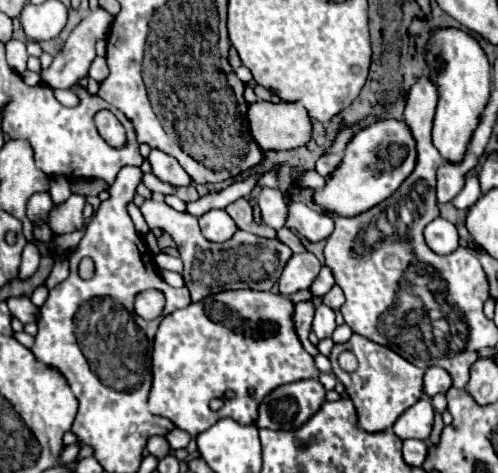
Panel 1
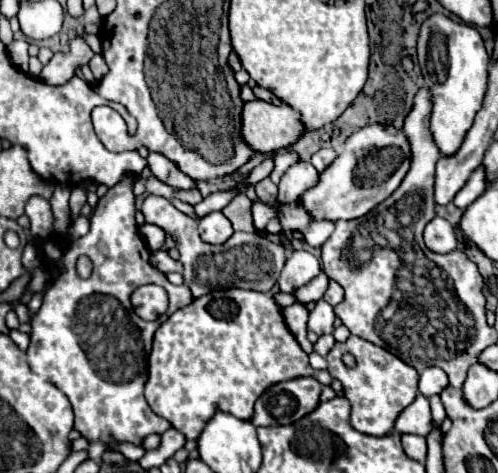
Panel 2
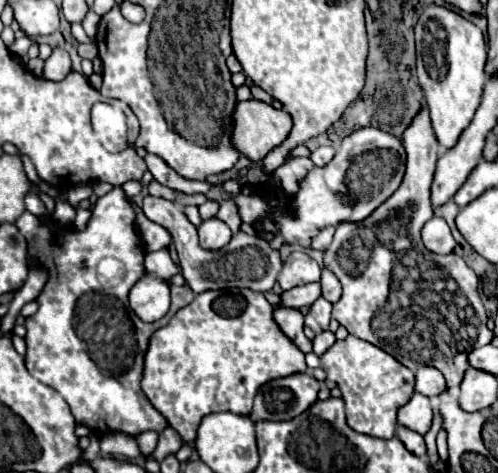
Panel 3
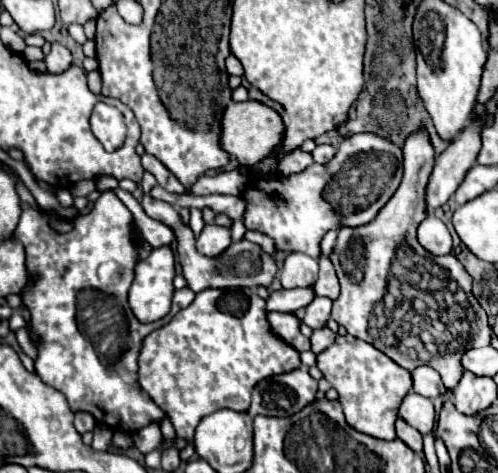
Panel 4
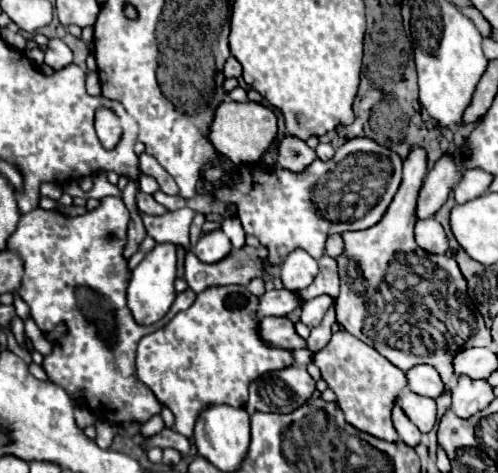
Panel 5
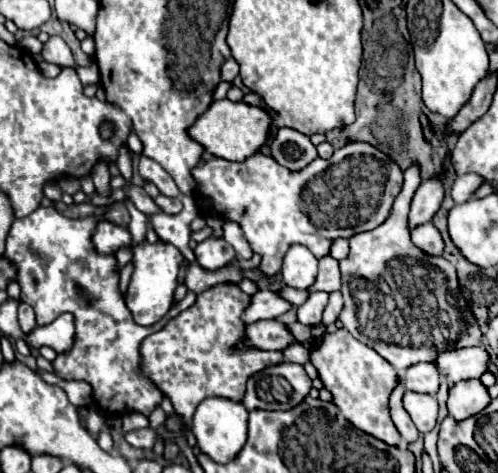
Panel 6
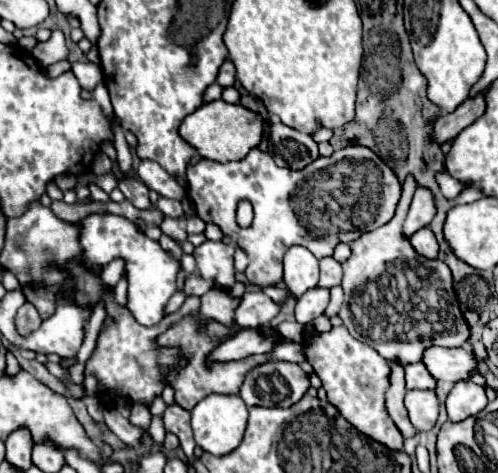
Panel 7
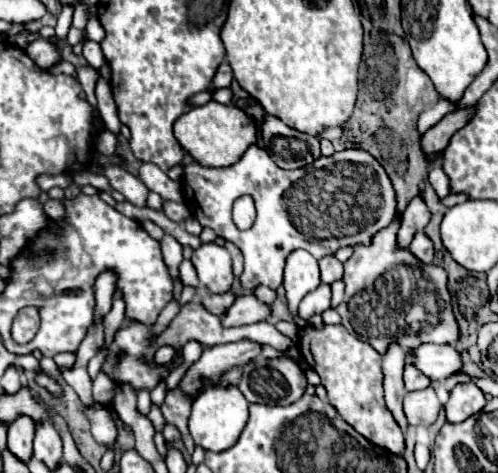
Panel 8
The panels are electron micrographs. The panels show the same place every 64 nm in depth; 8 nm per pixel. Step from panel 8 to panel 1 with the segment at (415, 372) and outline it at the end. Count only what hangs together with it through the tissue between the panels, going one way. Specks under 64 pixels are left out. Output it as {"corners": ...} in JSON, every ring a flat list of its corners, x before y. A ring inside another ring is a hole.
{"corners":[[430,366,426,370,426,376,424,376,424,394,434,396,438,392,448,392,450,386,452,386,452,378,450,378,450,374,444,368]]}

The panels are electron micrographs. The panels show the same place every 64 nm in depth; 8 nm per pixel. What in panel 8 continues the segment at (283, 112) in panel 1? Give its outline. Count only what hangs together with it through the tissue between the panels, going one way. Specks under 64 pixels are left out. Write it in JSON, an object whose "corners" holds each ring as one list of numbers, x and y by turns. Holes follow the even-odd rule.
{"corners":[[210,100,204,106,196,106,182,114,174,124,174,136,182,148,204,166,232,166,236,164,248,146,256,144,256,124,254,120,234,104,220,104]]}

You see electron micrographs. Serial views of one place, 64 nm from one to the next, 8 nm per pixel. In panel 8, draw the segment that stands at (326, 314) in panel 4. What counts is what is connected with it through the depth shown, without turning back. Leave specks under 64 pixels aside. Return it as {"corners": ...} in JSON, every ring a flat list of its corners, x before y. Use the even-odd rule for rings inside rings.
{"corners":[[320,284,316,290,308,292,302,298,302,302,298,306,298,316,302,320,308,320,314,314,322,314,328,308,330,308,330,286,328,284]]}

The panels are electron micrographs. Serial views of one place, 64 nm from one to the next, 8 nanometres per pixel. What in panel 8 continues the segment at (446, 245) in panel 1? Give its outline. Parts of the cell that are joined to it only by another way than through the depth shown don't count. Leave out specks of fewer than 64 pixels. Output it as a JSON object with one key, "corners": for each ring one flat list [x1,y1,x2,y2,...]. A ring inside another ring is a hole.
{"corners":[[416,232,414,240,412,240,412,244,408,248,424,264,430,264,434,260,434,242,424,232]]}

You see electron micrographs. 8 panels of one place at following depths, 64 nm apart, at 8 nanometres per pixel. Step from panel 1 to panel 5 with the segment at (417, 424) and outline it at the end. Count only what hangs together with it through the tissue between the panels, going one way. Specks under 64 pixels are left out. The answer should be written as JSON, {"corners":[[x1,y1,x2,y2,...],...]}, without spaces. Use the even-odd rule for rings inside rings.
{"corners":[[404,390,398,398,398,406,404,410,408,420,422,432,428,434,436,424,436,402,426,396,416,396,412,390]]}

